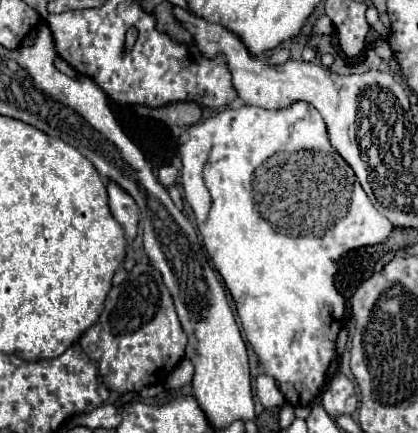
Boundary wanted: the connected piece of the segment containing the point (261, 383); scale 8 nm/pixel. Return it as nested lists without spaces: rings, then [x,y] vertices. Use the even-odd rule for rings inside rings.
[[[259,373],[257,381],[255,381],[255,387],[257,387],[257,397],[259,397],[259,401],[261,401],[261,405],[265,409],[281,407],[285,403],[285,397],[279,391],[279,387],[277,387],[277,383],[275,383],[273,377],[269,377],[265,373]]]

